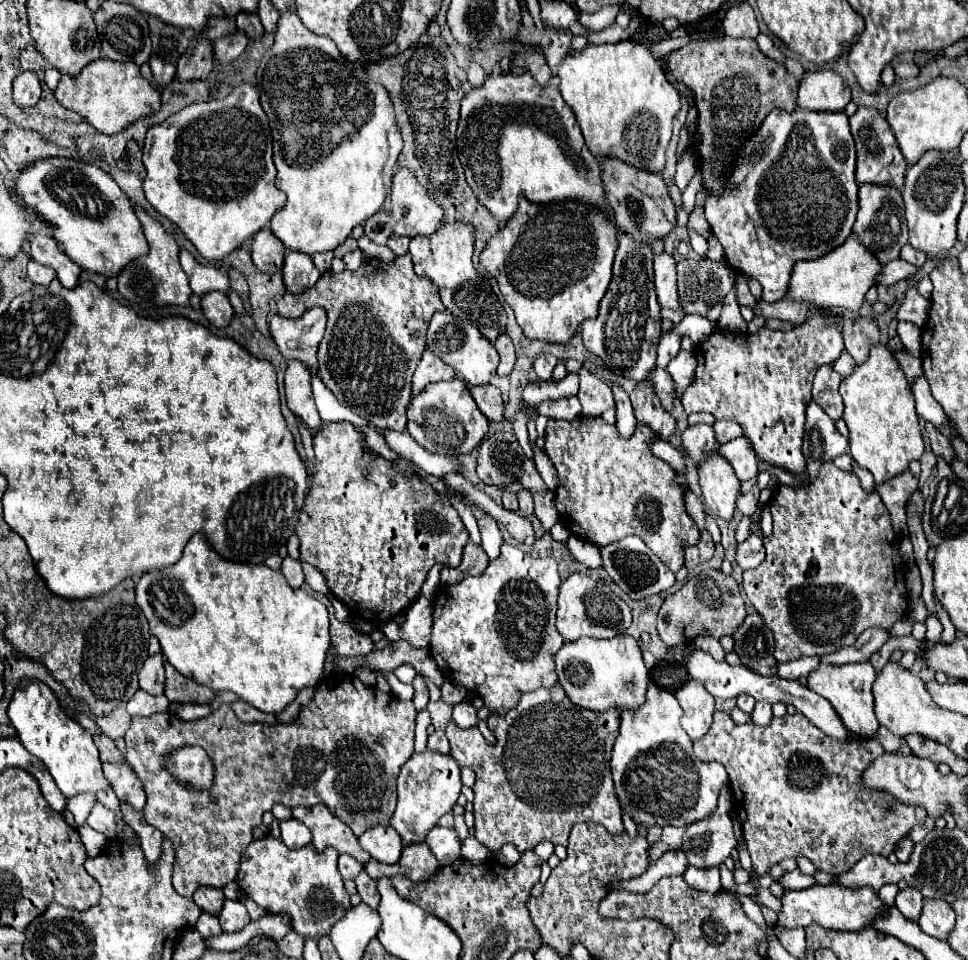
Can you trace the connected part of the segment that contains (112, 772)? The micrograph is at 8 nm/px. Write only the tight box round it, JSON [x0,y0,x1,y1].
[104,762,146,810]

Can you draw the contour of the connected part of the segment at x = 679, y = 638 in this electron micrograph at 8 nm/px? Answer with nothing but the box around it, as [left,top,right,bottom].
[656,568,746,646]

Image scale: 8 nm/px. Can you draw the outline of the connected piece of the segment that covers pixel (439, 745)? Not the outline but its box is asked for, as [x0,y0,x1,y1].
[427,729,450,754]

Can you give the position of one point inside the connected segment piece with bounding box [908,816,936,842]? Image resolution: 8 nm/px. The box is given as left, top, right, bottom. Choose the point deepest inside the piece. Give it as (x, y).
(919, 831)

